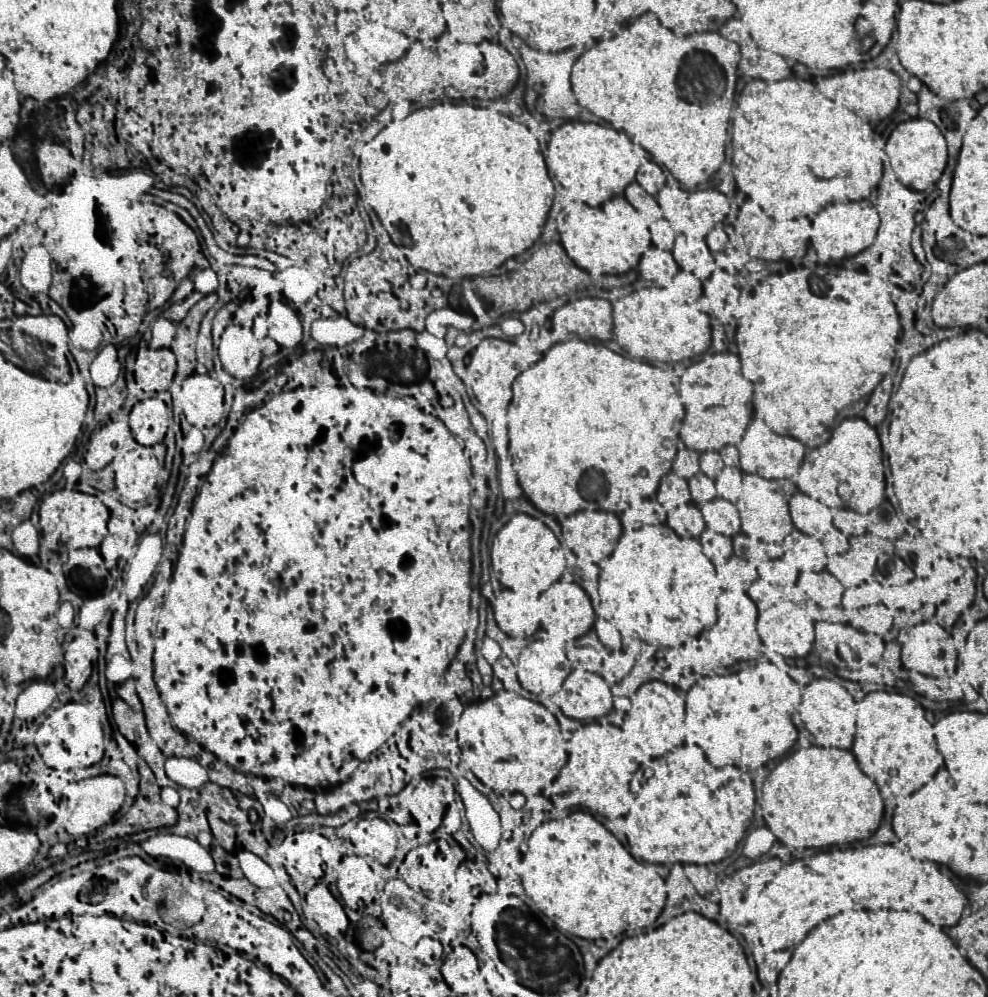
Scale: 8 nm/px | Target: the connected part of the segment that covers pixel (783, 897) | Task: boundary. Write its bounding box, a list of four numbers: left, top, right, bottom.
[755,844,967,952]

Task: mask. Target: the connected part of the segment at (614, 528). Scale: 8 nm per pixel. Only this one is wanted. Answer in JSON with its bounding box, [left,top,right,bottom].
[561,510,621,562]

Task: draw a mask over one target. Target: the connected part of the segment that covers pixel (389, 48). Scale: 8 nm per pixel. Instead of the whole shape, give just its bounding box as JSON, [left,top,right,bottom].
[347,22,411,64]

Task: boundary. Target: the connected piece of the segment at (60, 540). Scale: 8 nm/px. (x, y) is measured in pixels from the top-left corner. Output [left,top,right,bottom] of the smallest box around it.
[41,490,109,548]

